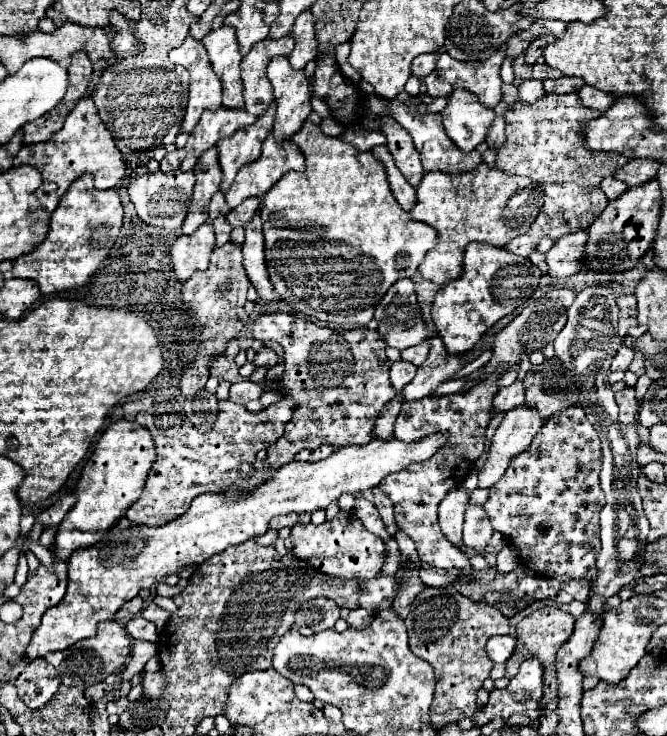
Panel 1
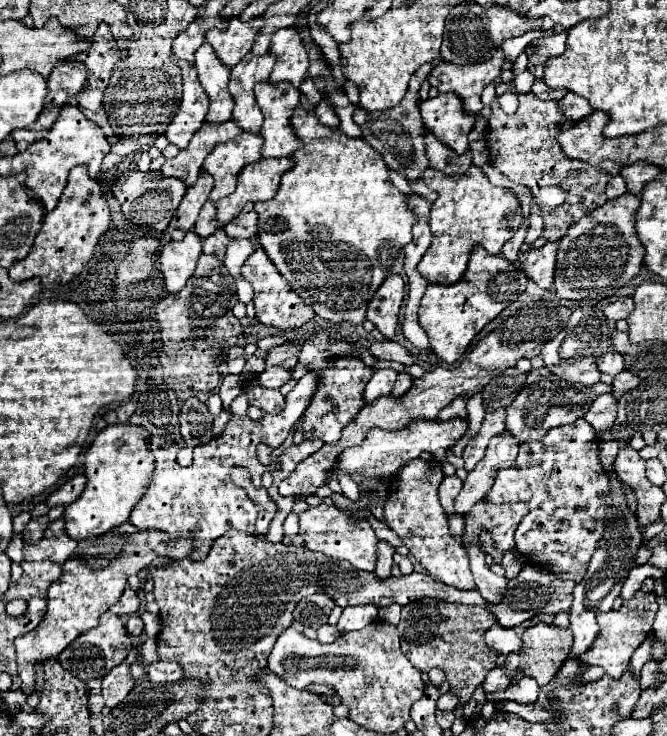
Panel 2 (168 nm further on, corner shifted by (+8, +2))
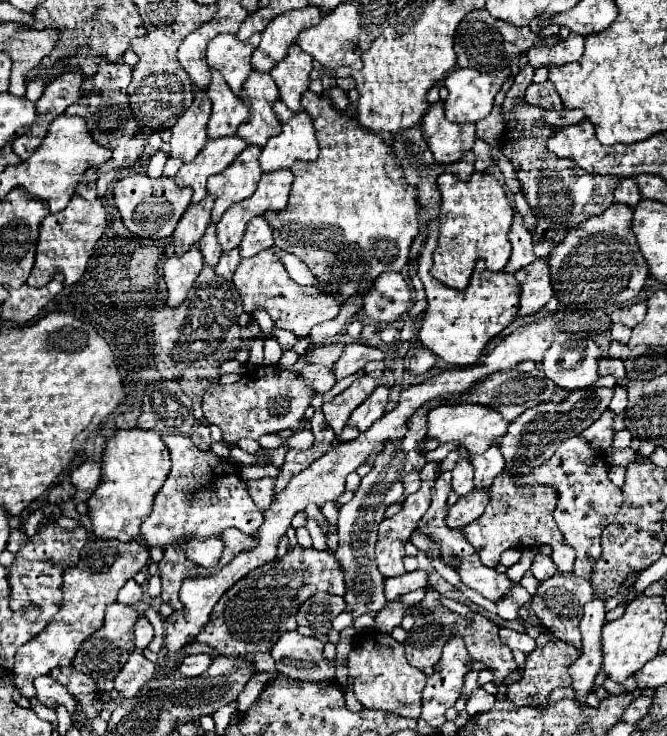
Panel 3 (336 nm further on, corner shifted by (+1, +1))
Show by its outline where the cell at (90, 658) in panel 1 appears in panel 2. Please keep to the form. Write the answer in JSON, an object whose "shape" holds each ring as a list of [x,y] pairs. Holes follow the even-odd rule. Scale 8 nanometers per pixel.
{"shape":[[[106,611],[100,617],[98,627],[86,631],[84,635],[80,635],[78,639],[74,639],[58,657],[58,661],[62,663],[62,667],[66,667],[66,671],[70,671],[72,675],[76,675],[82,681],[90,681],[90,679],[102,679],[112,667],[116,667],[118,663],[122,663],[128,655],[128,651],[132,649],[132,639],[130,635],[126,635],[124,629],[124,619]]]}

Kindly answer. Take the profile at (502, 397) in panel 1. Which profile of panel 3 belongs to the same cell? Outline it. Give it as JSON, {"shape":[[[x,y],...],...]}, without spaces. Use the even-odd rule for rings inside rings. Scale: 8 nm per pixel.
{"shape":[[[495,440],[489,450],[485,450],[481,456],[471,456],[471,464],[475,468],[475,486],[491,486],[493,478],[505,468],[505,460],[501,456],[499,448],[501,440]]]}

